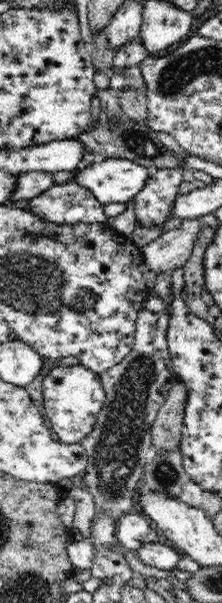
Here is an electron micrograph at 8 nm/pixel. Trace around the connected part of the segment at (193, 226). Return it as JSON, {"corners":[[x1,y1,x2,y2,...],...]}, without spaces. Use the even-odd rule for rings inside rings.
{"corners":[[198,217,183,219,181,226,166,230,145,246,142,246,145,265,153,271,183,267,194,251,196,239,205,227]]}

